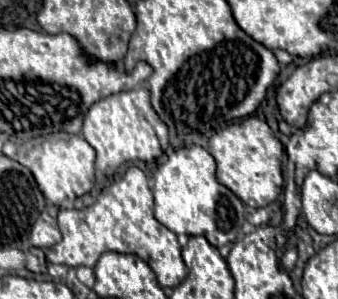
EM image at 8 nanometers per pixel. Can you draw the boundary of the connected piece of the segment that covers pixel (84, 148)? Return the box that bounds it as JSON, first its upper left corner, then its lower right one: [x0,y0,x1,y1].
[18,136,94,204]

